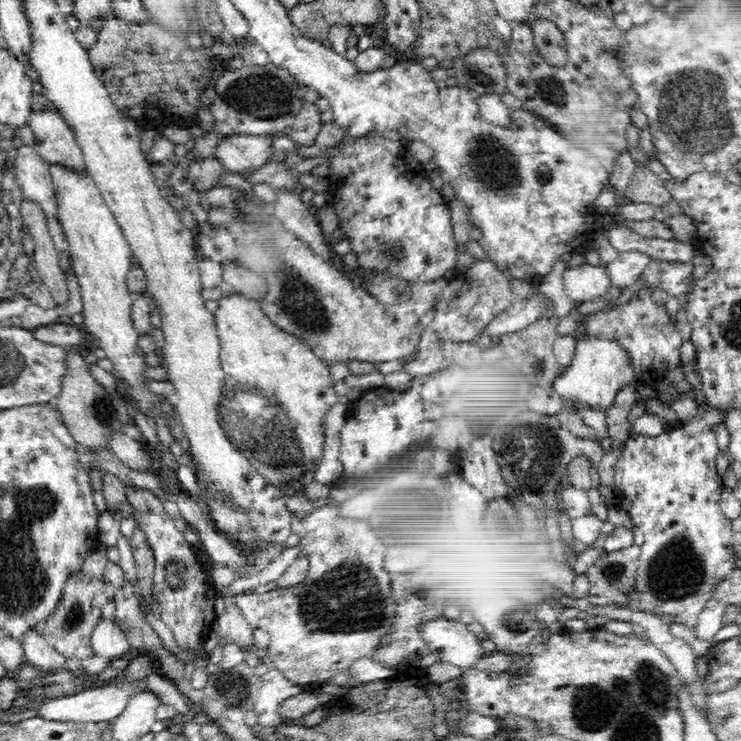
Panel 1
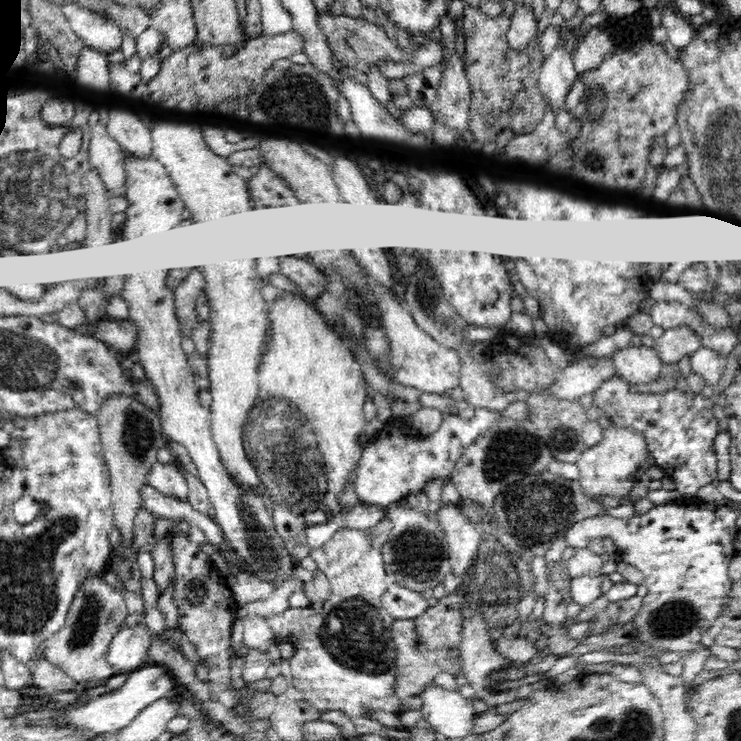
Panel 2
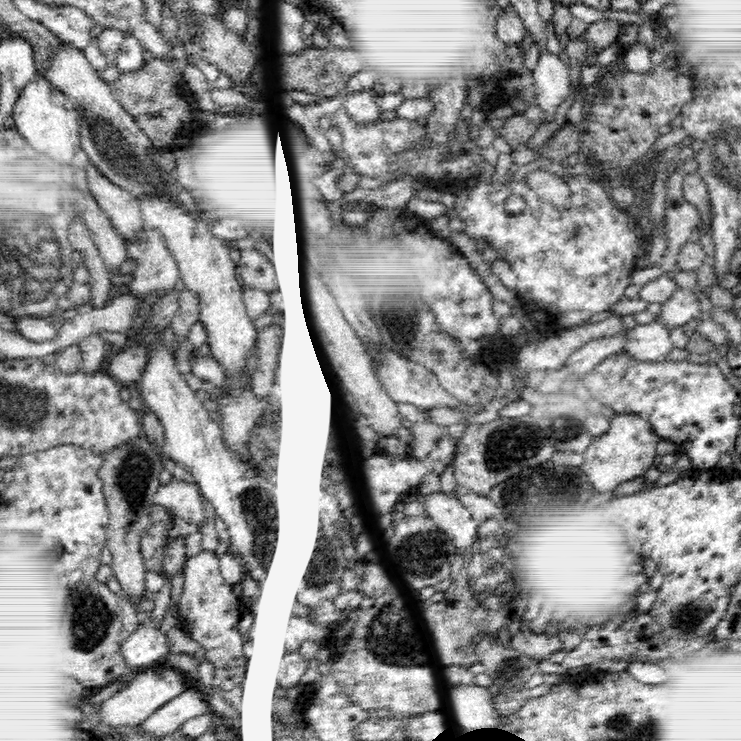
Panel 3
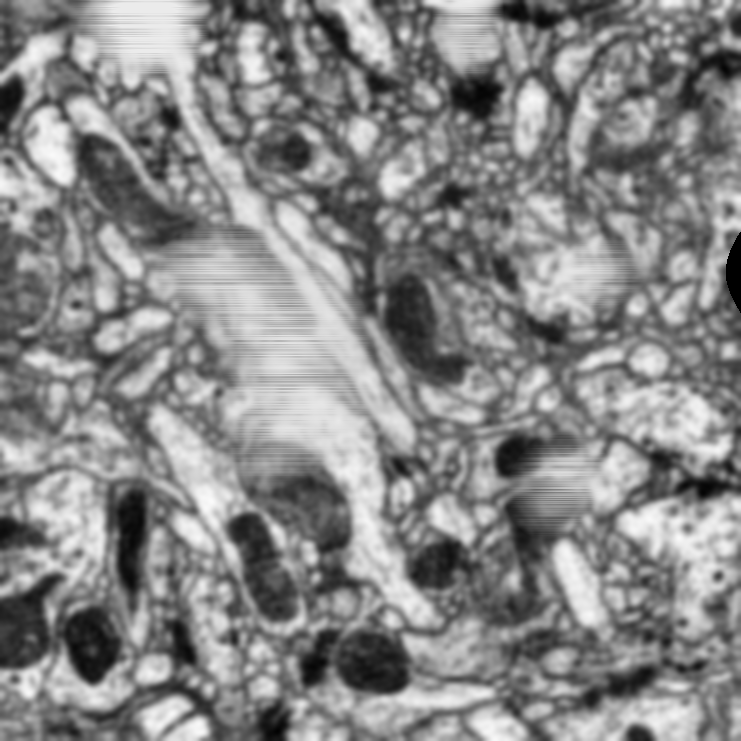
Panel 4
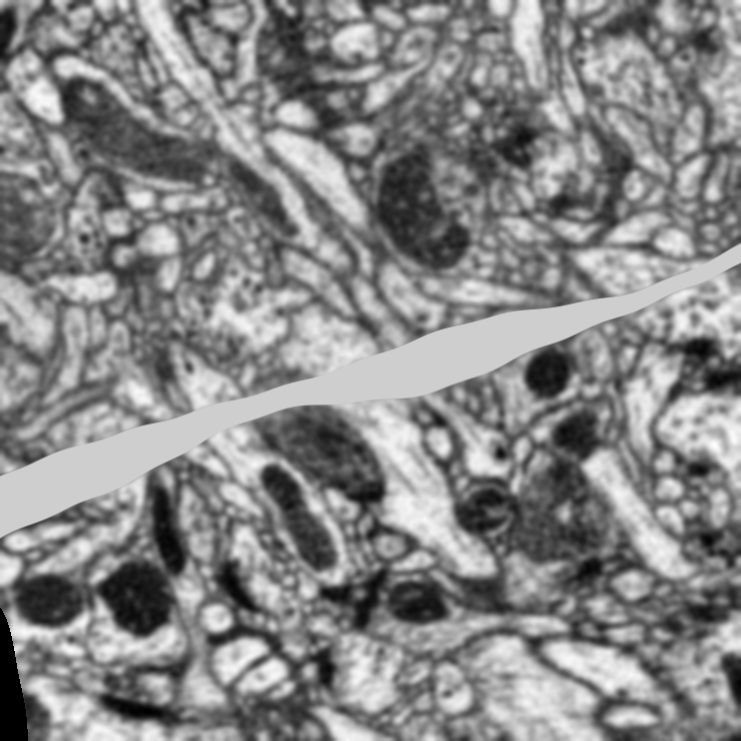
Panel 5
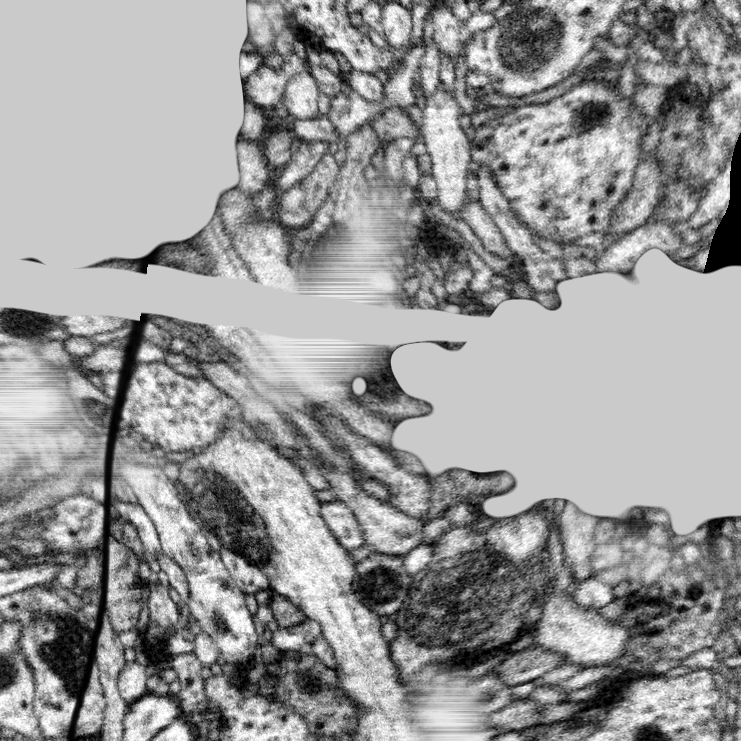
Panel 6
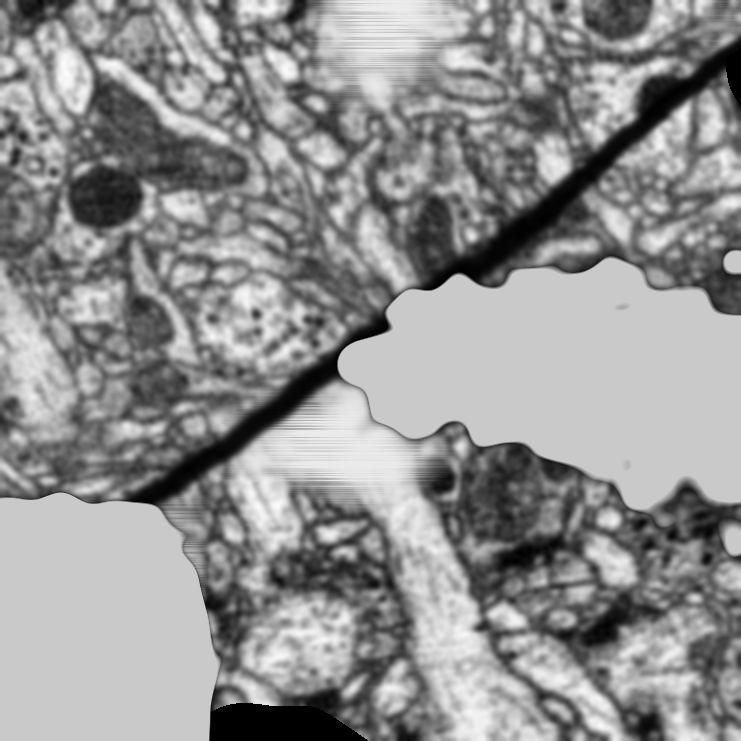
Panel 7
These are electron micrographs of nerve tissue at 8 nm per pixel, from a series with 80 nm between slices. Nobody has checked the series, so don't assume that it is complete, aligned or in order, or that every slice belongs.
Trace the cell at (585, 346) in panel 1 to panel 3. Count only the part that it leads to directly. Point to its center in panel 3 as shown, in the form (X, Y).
(626, 452)

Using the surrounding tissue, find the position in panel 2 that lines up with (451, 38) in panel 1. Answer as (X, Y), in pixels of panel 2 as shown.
(495, 124)

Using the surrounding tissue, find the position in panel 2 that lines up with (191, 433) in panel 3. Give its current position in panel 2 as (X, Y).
(188, 411)

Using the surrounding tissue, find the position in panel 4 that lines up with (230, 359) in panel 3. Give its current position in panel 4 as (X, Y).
(224, 388)

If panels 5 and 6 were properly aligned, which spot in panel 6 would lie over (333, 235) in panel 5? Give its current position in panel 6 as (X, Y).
(248, 350)

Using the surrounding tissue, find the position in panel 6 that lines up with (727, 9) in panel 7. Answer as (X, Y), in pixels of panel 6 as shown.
(653, 10)

